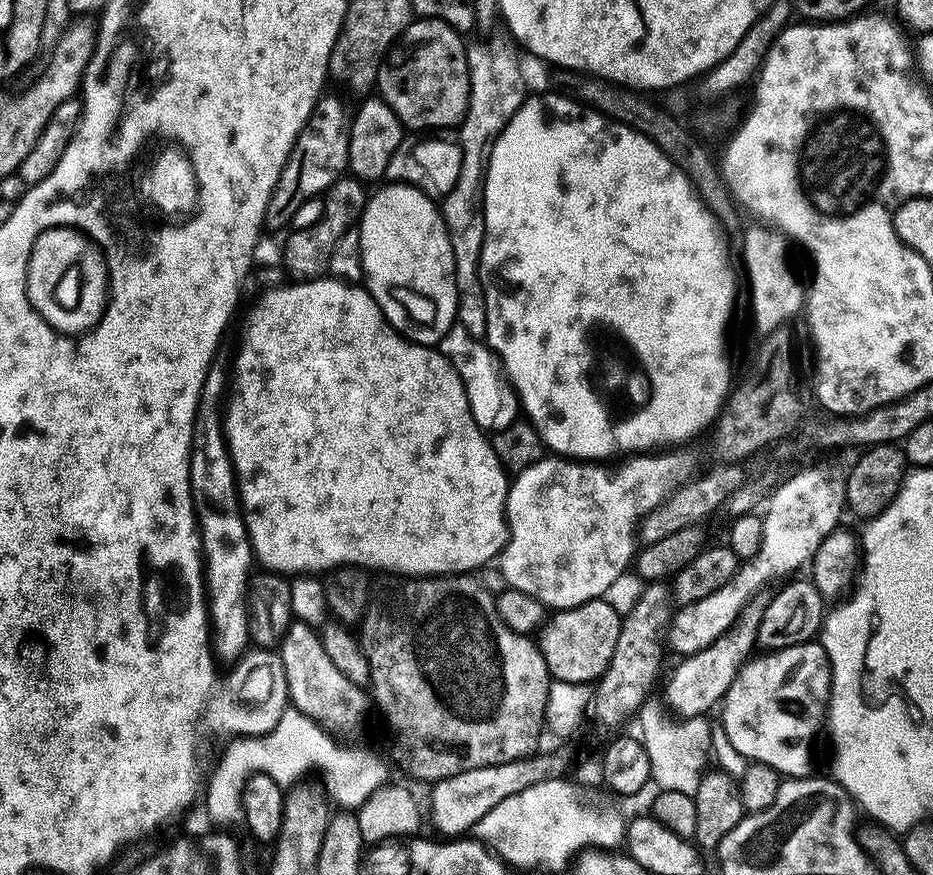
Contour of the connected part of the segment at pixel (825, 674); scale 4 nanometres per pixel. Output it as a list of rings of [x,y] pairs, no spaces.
[[[809,642],[806,644],[795,644],[789,648],[778,648],[769,651],[768,657],[757,655],[755,658],[749,659],[740,668],[740,672],[734,678],[734,682],[730,686],[730,690],[724,695],[722,701],[722,709],[724,708],[724,717],[722,717],[722,723],[726,730],[726,738],[730,742],[730,746],[734,746],[737,757],[743,758],[745,761],[755,762],[758,764],[765,764],[774,769],[775,772],[779,772],[781,777],[784,778],[799,778],[807,776],[813,771],[812,768],[812,743],[816,740],[816,735],[819,734],[820,728],[825,727],[826,713],[828,711],[828,698],[832,695],[832,667],[828,661],[828,655],[824,649],[823,644],[819,642]]]

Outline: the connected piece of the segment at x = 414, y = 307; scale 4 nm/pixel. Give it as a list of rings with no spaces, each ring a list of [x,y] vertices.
[[[385,183],[385,188],[368,197],[364,213],[358,217],[360,257],[364,271],[363,283],[378,302],[382,314],[400,335],[416,344],[439,345],[456,318],[456,267],[450,234],[446,230],[444,213],[437,201],[413,184]]]

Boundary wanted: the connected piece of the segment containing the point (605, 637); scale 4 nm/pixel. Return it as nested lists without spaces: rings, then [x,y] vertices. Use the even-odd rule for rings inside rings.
[[[601,598],[582,606],[561,608],[545,619],[538,632],[538,647],[552,680],[588,684],[599,681],[614,658],[622,616]]]

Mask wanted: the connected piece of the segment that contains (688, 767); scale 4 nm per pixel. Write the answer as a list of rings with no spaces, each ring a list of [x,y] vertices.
[[[652,712],[640,724],[641,730],[644,731],[642,743],[650,758],[652,780],[657,784],[657,789],[679,790],[682,794],[695,796],[698,782],[704,777],[710,764],[712,724],[704,716],[677,718],[675,715],[668,715],[670,716]]]

